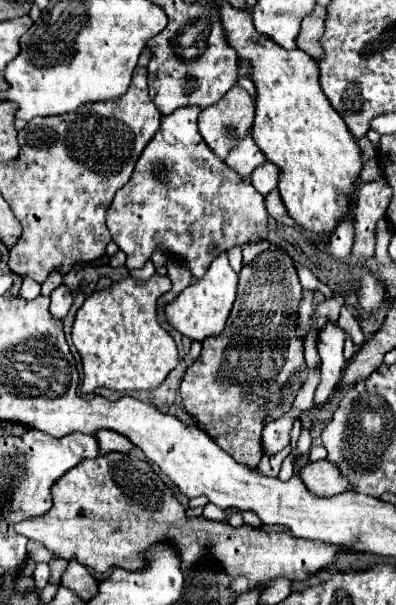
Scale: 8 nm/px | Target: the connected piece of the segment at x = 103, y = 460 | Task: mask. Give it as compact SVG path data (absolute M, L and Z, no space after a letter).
M120 452L86 458L76 468L66 472L52 486L52 508L40 516L18 522L16 532L30 540L40 542L44 548L48 548L56 556L66 558L66 560L78 560L80 564L96 572L106 572L110 566L122 566L122 564L126 564L126 568L138 568L140 552L146 550L150 544L166 538L178 544L178 550L182 552L182 568L194 566L200 558L212 558L232 578L238 574L244 574L250 580L250 586L258 586L272 578L306 580L314 572L330 566L336 554L342 550L342 546L296 538L290 532L268 532L264 528L256 530L246 524L240 528L232 528L228 522L212 522L202 516L192 520L184 514L182 504L170 494L170 490L158 478L158 474L150 468L150 464L138 458L132 458L128 454L120 454Z

